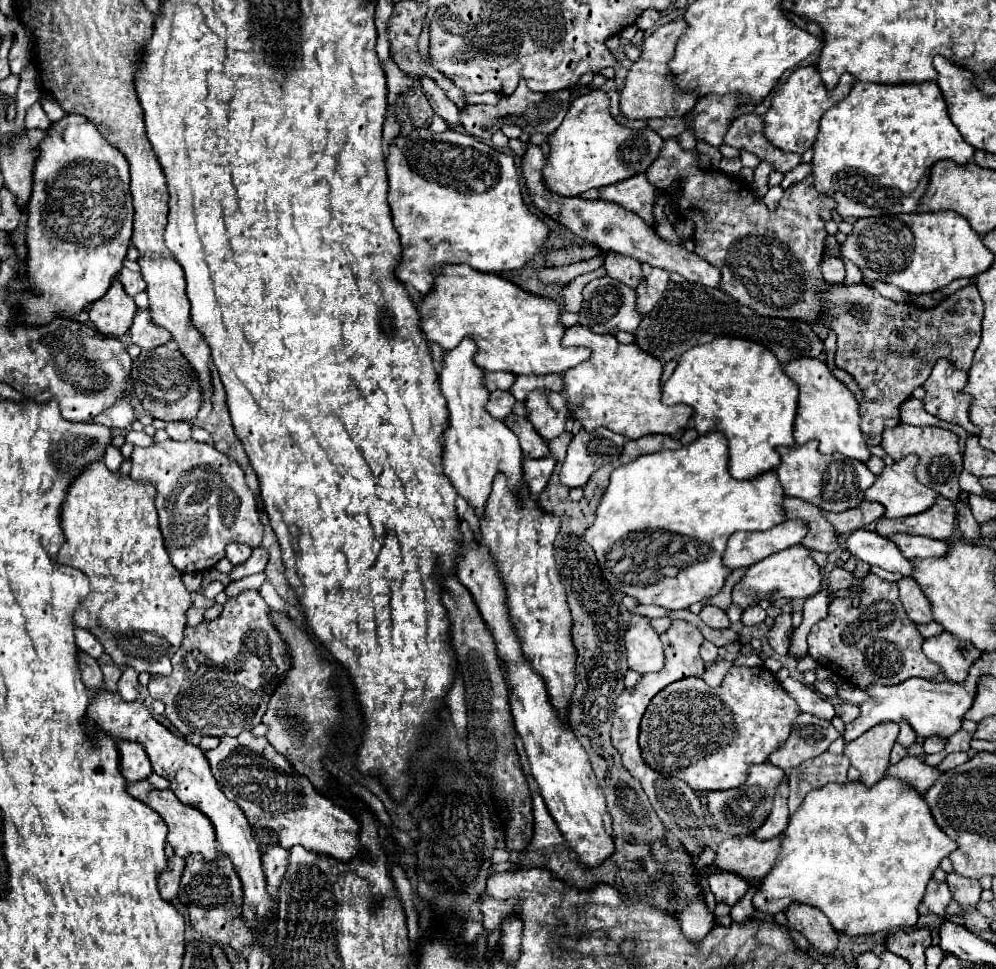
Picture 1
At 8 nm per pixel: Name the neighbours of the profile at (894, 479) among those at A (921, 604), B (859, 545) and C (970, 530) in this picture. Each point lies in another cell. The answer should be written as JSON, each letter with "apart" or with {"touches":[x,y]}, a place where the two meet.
{"A":"apart","B":"apart","C":"apart"}

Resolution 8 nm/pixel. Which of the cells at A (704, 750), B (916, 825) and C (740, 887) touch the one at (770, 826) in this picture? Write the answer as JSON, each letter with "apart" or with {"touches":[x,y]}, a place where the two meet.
{"A":"apart","B":{"touches":[787,824]},"C":"apart"}

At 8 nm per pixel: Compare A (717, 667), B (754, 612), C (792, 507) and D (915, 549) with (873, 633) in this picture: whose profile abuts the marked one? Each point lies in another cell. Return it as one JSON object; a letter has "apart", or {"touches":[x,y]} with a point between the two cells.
{"A":"apart","B":"apart","C":"apart","D":"apart"}

